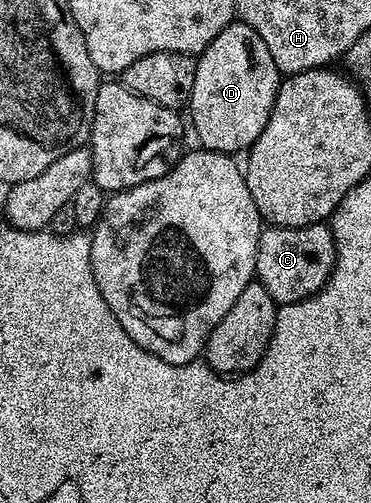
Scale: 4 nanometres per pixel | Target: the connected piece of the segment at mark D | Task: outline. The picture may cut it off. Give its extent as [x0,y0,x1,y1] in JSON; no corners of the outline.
[187,21,283,152]

